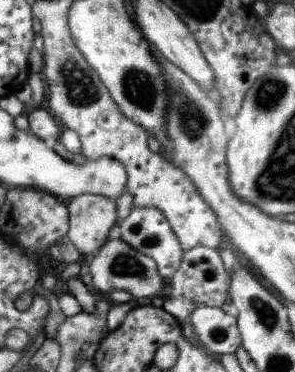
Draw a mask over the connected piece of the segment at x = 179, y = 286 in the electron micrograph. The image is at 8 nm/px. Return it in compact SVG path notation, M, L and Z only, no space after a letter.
M212 247L190 248L190 251L184 251L182 261L178 271L167 279L170 284L170 295L163 297L164 311L174 316L178 323L182 323L188 319L189 315L200 306L219 307L228 303L228 287L230 277L223 266L219 249Z

